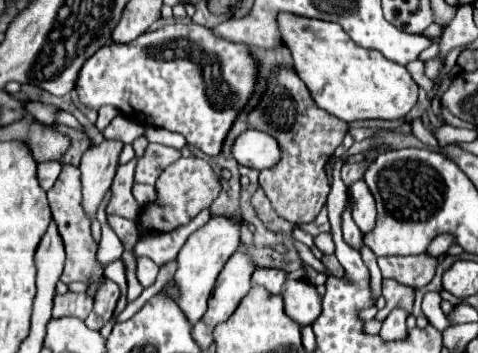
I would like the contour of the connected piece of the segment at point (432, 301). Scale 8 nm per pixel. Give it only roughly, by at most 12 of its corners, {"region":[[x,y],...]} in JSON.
{"region":[[428,292],[422,312],[430,326],[444,332],[450,324],[440,308],[440,294]]}

